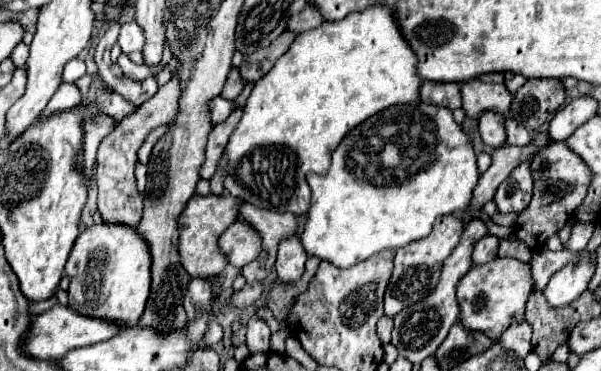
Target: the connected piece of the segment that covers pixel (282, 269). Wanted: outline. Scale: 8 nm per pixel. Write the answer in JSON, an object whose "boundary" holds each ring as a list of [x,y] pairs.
{"boundary":[[[298,232],[294,236],[290,236],[290,240],[282,238],[280,246],[278,246],[278,256],[276,256],[276,272],[282,280],[286,282],[294,282],[300,278],[300,274],[304,272],[304,264],[306,264],[308,254],[304,252],[302,244],[300,244],[300,236]]]}

